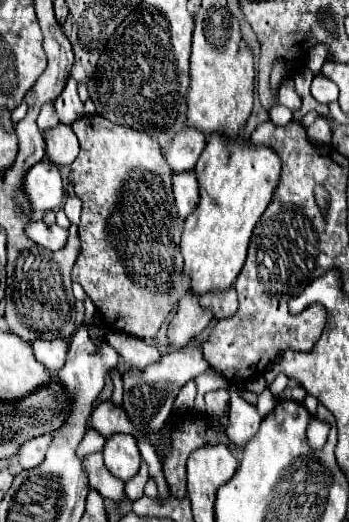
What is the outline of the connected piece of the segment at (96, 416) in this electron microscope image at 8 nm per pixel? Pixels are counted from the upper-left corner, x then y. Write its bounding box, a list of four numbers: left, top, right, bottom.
[89,401,139,437]

